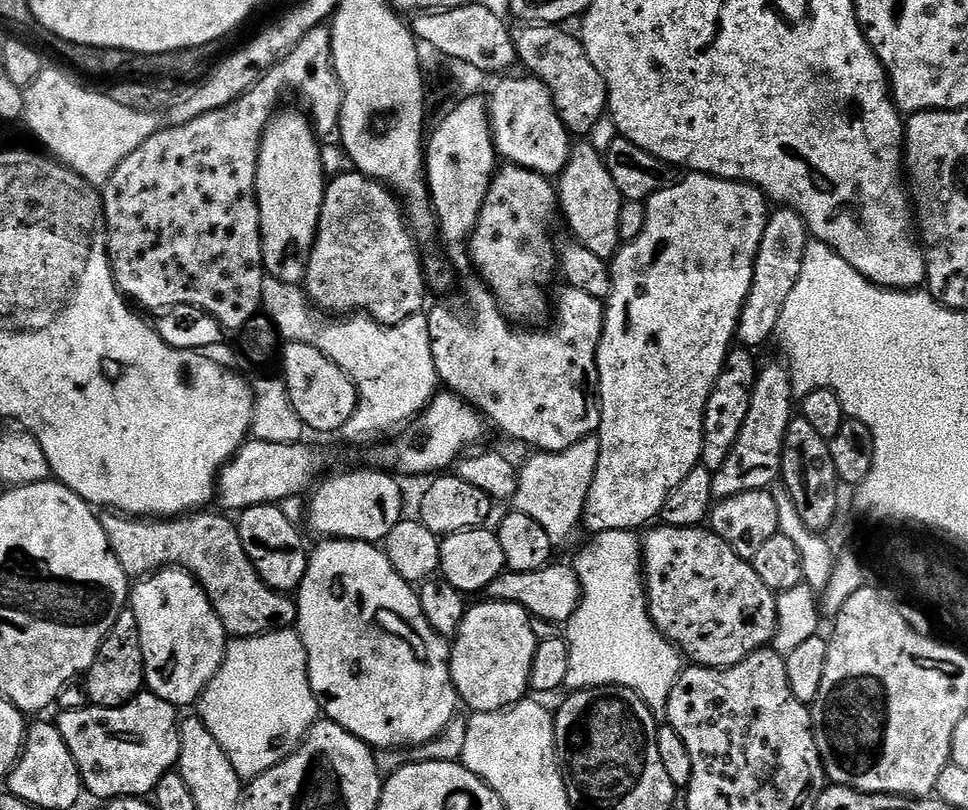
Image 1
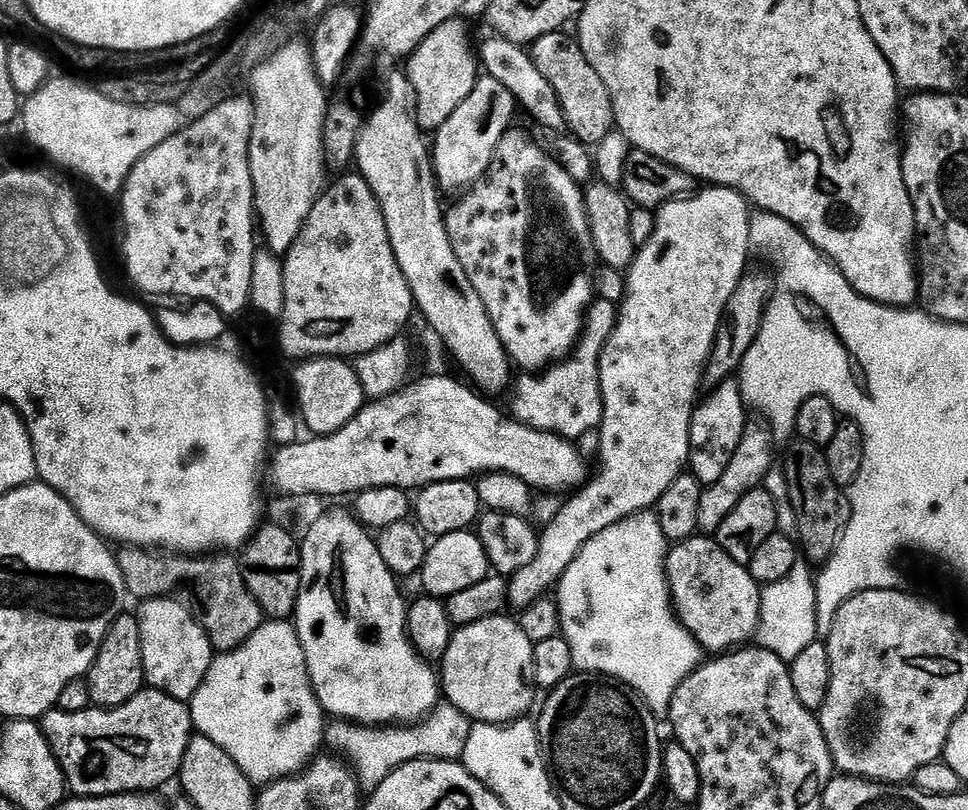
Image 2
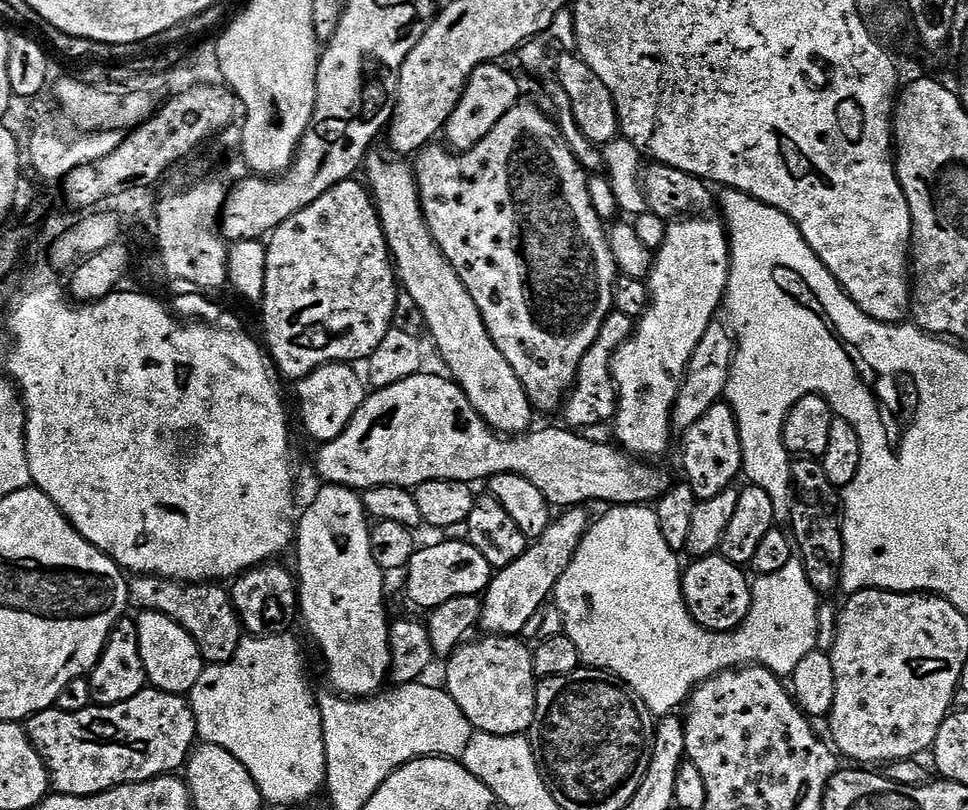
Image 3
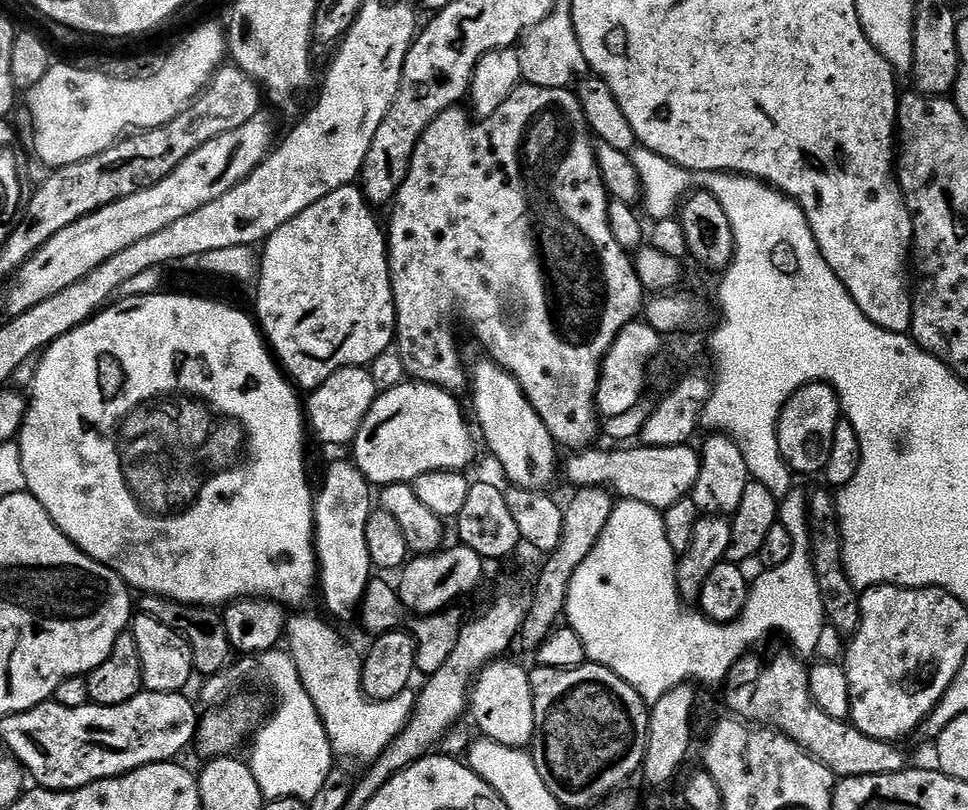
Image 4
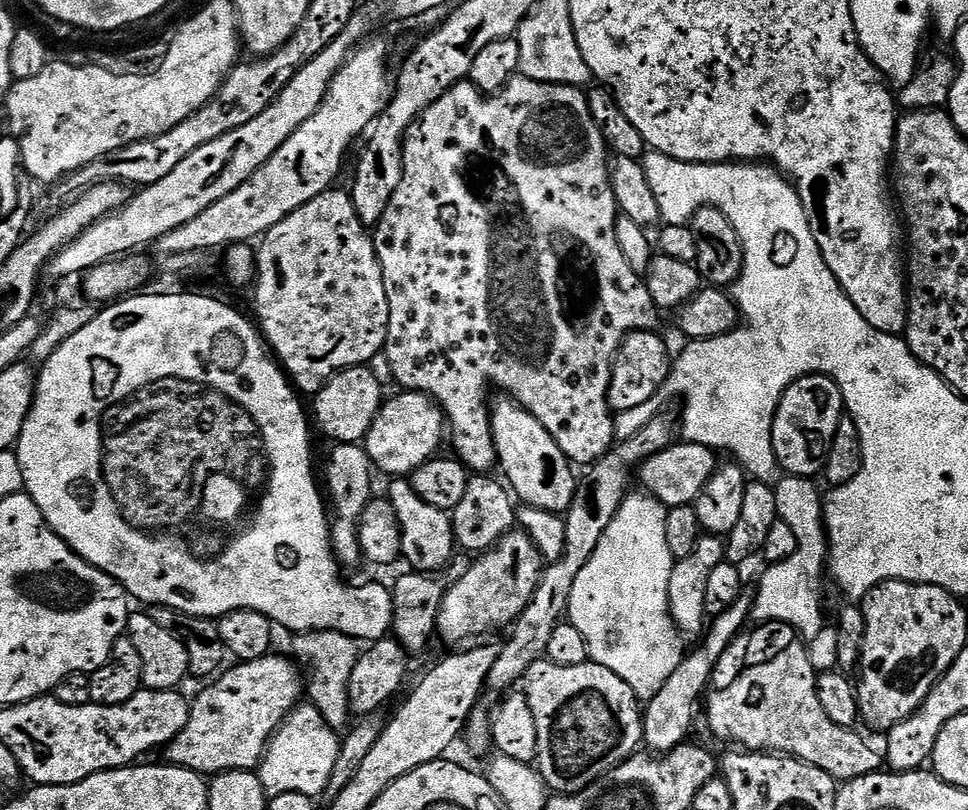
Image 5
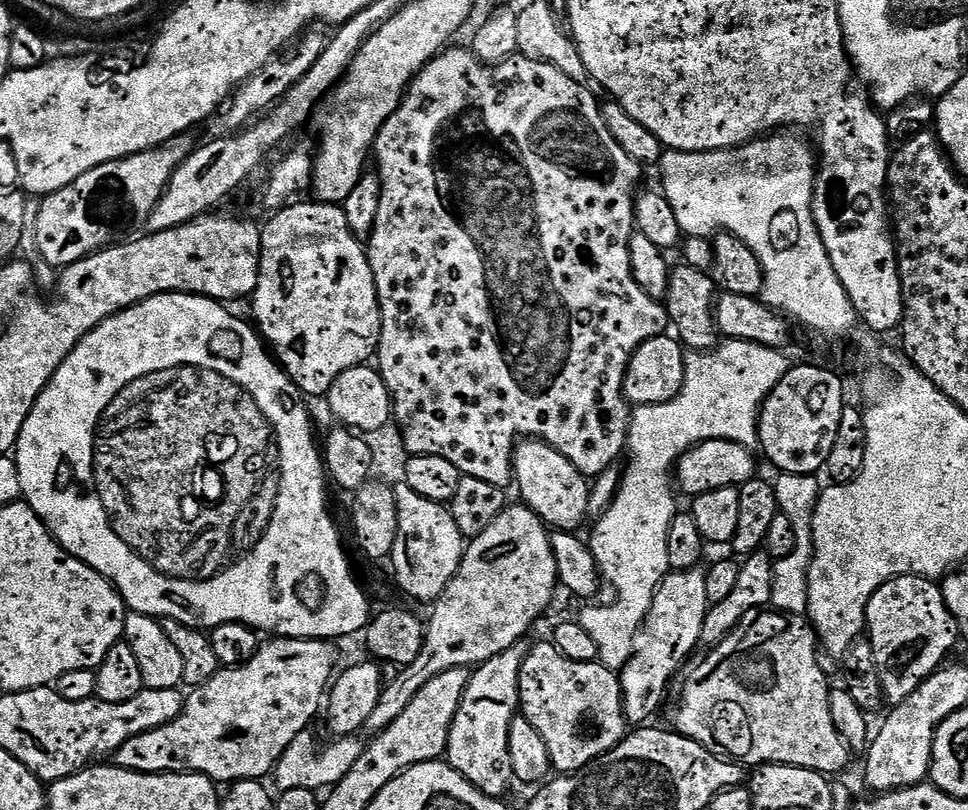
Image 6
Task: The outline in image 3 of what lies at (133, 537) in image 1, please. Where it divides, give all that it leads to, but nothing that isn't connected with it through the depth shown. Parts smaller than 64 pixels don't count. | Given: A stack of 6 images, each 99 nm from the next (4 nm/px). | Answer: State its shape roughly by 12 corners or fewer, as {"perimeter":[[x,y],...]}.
{"perimeter":[[136,574],[128,603],[166,614],[208,664],[234,658],[242,639],[220,582]]}

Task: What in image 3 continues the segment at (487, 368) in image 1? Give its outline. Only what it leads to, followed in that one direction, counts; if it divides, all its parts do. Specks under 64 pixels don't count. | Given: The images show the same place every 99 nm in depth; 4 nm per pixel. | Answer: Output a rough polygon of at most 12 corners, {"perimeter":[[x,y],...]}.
{"perimeter":[[613,310],[586,350],[562,416],[573,429],[606,424],[620,396],[612,359],[633,317]]}

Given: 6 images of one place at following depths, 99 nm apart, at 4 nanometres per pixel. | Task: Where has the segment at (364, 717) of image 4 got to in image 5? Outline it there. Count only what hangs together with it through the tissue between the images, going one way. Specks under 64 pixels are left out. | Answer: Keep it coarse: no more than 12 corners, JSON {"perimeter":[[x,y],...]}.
{"perimeter":[[297,632],[291,655],[307,699],[331,728],[350,717],[357,641],[341,632]]}

